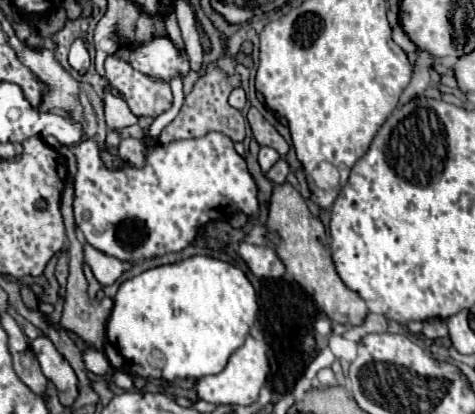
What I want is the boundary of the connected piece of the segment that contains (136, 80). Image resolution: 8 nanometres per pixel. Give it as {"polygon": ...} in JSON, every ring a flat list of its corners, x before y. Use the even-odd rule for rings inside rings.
{"polygon":[[107,58,105,72,111,86,116,87,135,116,157,118,171,108,173,94,169,82,157,82,135,70,123,58]]}

